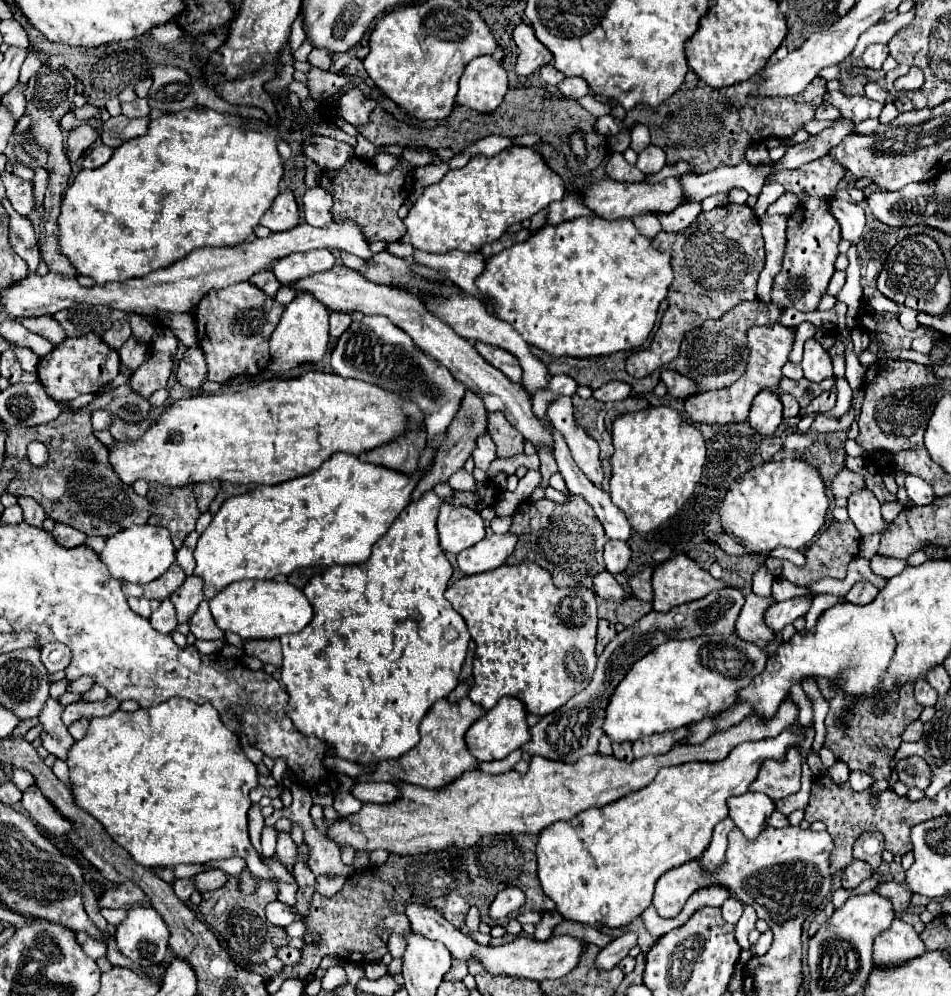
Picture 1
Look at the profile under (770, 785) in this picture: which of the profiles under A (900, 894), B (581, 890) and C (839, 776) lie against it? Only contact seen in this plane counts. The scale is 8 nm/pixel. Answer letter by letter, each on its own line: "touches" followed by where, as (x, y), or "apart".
A: apart
B: touches (773, 759)
C: apart

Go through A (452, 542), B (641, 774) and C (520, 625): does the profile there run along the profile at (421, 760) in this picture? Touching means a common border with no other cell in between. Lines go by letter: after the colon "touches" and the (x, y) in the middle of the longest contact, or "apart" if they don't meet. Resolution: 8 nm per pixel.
A: apart
B: touches (434, 788)
C: touches (476, 703)

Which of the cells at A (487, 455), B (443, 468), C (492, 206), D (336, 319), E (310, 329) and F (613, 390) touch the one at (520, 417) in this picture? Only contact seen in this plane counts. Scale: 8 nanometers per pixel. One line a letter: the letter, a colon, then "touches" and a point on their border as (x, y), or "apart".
A: apart
B: touches (479, 399)
C: apart
D: touches (340, 311)
E: touches (315, 299)
F: apart

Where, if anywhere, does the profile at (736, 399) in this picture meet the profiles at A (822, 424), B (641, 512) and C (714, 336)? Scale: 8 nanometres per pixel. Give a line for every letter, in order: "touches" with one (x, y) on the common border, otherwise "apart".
A: apart
B: touches (688, 417)
C: touches (747, 360)

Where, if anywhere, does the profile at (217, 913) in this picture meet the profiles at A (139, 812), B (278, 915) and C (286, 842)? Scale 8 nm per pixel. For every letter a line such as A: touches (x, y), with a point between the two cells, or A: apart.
A: touches (267, 880)
B: touches (267, 919)
C: apart

